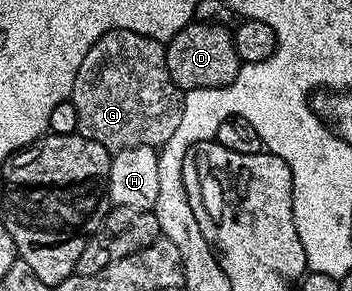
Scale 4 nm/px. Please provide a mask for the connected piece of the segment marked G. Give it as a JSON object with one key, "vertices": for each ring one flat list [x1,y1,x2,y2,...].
{"vertices":[[117,30,105,36,101,36,101,40,97,40,97,44,93,44,93,48,89,48,89,52,85,52,85,60,81,60,81,68,77,68,75,79,73,80,73,88,71,89,70,102,77,112,77,131,83,134,89,140,97,140,97,144,101,144,109,151,124,150,125,148,137,148,138,146,153,146,162,148,169,140,169,136,173,136,174,130,177,128,178,122,181,121,181,108,183,107,183,94,178,86,173,84,173,80,167,71,167,52,164,43,158,42,158,37,149,34,138,34,132,30]]}

